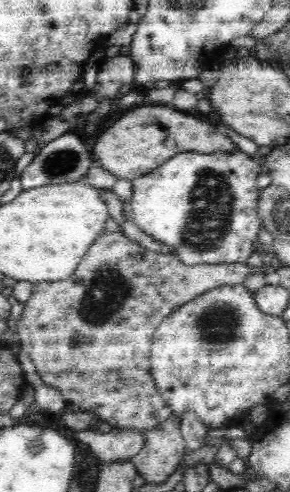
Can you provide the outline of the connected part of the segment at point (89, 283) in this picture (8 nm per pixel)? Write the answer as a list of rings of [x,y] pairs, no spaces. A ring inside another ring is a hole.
[[[105,230],[101,238],[94,242],[89,252],[86,252],[86,256],[82,258],[80,266],[76,268],[76,272],[70,278],[60,281],[34,283],[34,292],[32,292],[32,296],[24,304],[21,319],[17,322],[19,345],[24,352],[30,355],[30,360],[36,366],[36,371],[42,381],[51,387],[59,389],[68,402],[77,404],[82,411],[93,413],[98,418],[104,419],[104,422],[108,422],[113,428],[129,428],[130,430],[135,429],[147,432],[173,415],[169,404],[165,403],[165,400],[161,397],[161,393],[157,391],[155,382],[153,381],[153,374],[151,373],[151,341],[154,340],[155,329],[158,328],[161,320],[170,316],[170,313],[181,307],[182,304],[190,303],[194,298],[209,292],[211,289],[222,287],[223,285],[242,285],[248,276],[261,274],[261,272],[262,269],[252,268],[252,266],[247,266],[246,263],[187,266],[173,253],[163,254],[148,251],[148,249],[126,237],[124,232],[116,233]]]

